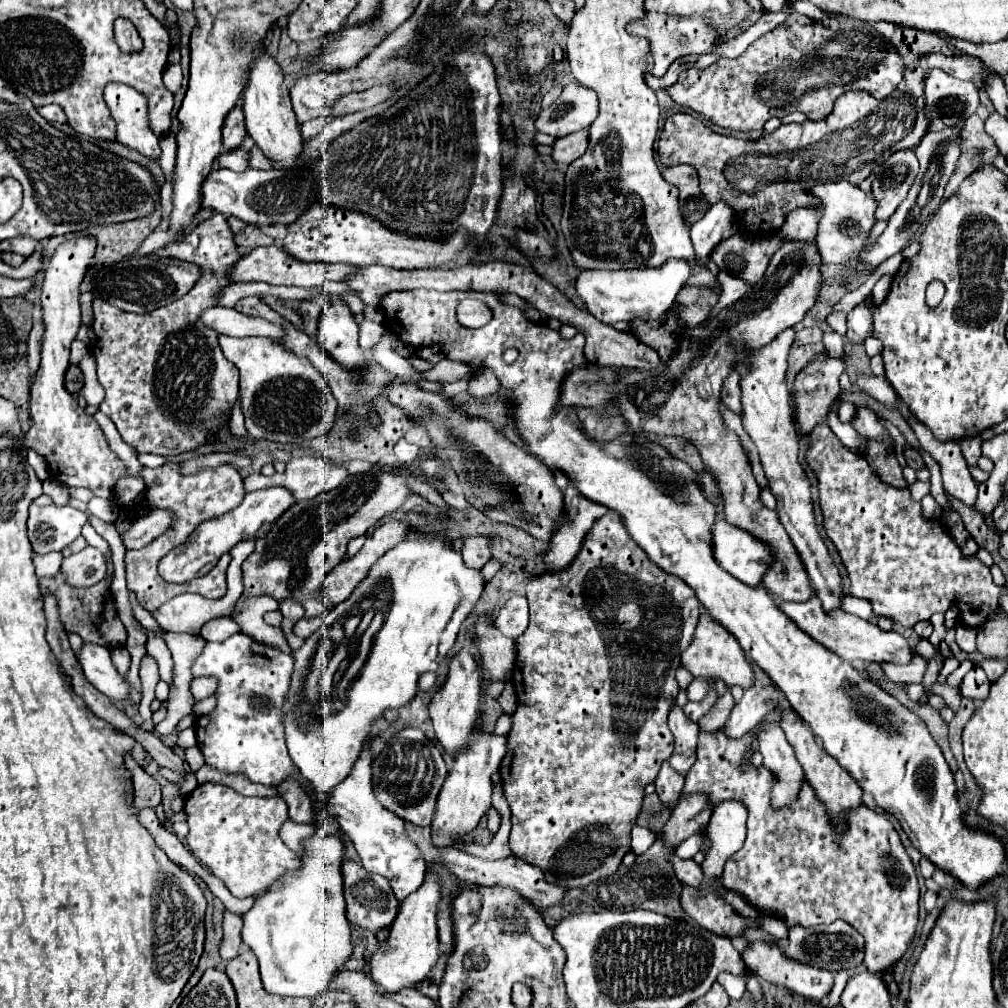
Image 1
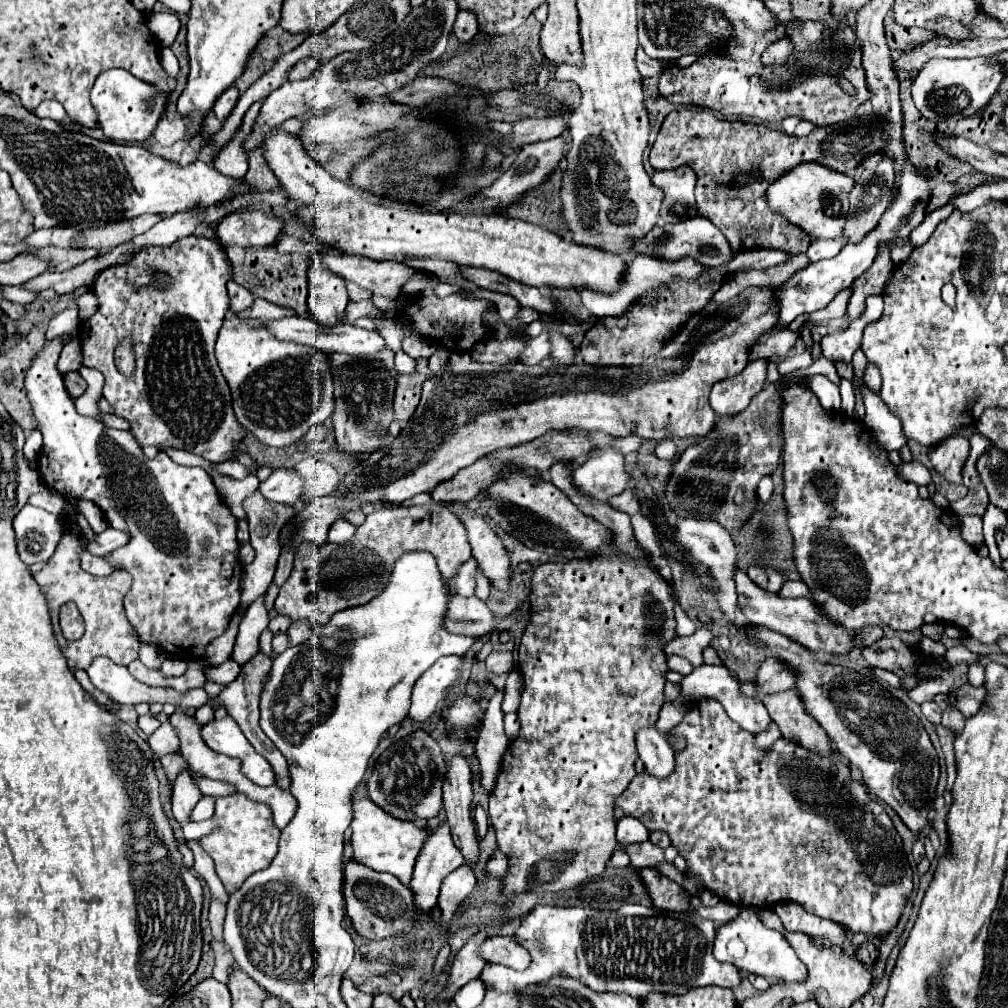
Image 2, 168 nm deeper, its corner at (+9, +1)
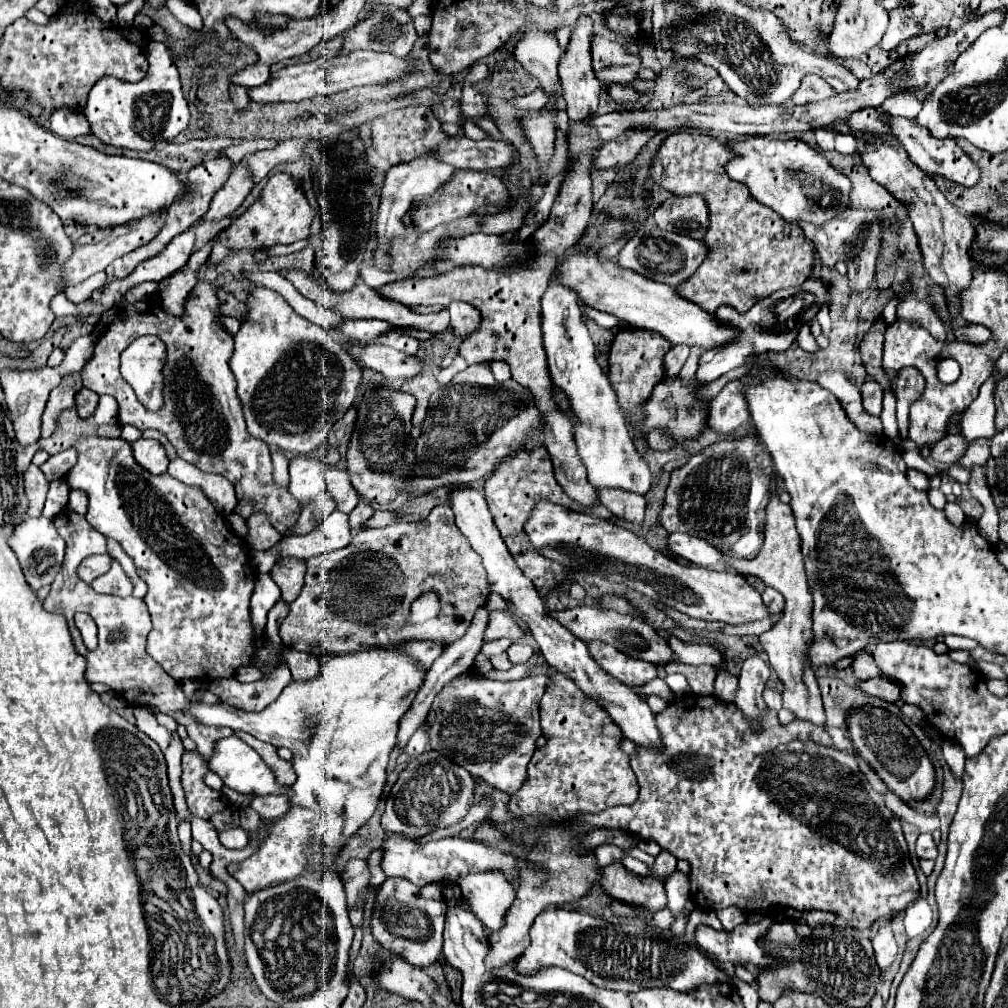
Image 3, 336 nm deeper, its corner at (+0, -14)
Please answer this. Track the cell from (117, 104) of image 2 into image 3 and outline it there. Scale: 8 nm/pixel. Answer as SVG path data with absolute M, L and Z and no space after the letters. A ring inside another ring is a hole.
M151 41L147 45L147 61L149 71L139 83L105 77L91 87L83 113L91 123L93 135L97 135L103 143L123 149L149 151L159 141L169 141L187 127L189 107L183 97L179 71L169 49L163 43Z

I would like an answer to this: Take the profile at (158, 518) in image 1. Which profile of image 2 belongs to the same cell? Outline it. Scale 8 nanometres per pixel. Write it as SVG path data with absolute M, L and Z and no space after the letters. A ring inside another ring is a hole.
M106 528L104 532L96 534L96 538L86 544L86 548L94 556L106 556L106 554L114 552L116 548L128 544L128 540L130 540L128 532L120 532L116 528Z

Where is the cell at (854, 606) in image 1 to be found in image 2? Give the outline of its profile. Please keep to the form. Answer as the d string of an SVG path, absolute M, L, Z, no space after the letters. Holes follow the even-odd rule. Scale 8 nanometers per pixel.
M788 582L784 584L784 590L780 590L780 594L790 598L812 598L812 592L804 582Z

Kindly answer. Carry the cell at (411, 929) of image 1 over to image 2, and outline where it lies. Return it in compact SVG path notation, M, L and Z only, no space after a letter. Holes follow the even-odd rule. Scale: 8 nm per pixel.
M442 820L440 826L436 826L430 832L428 842L424 842L424 848L420 850L420 856L416 860L414 866L414 874L412 874L412 882L410 888L414 892L414 904L416 904L416 912L420 918L424 918L426 914L430 914L434 910L434 906L438 904L438 894L440 894L440 886L442 880L454 872L456 868L460 868L464 864L464 856L460 856L460 852L456 852L456 844L452 844L452 830L448 828L448 822Z

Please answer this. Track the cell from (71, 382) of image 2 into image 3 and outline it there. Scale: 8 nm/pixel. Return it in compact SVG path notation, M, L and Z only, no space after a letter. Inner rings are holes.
M81 389L75 397L75 407L77 407L77 413L81 419L89 419L95 413L97 403L99 403L99 395L89 389Z

